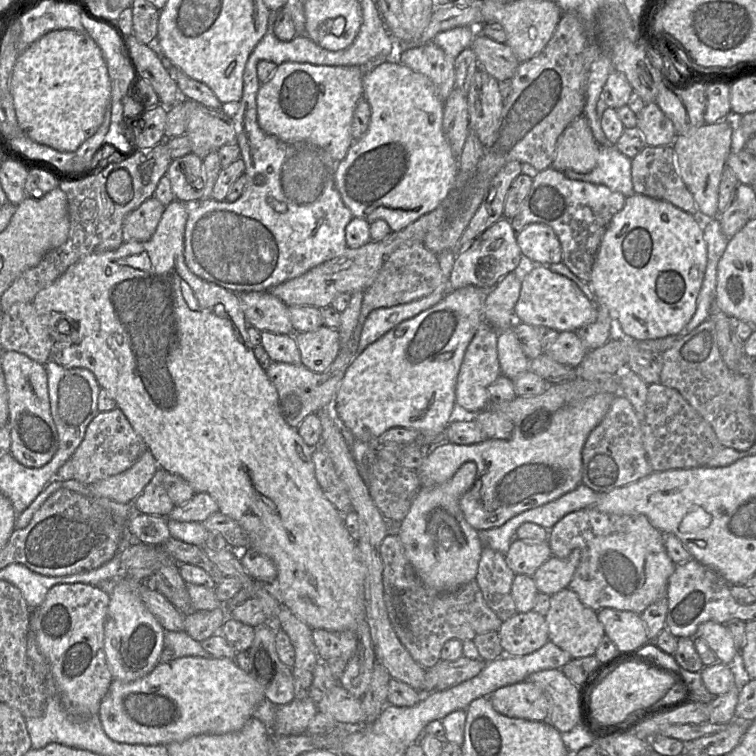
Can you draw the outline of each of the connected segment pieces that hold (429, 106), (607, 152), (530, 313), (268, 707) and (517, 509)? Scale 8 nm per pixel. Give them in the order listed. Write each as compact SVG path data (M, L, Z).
M380 62L375 64L371 70L364 74L362 84L363 98L368 102L371 109L369 125L364 135L352 143L346 156L337 163L334 174L335 186L340 193L344 204L349 208L354 217L362 218L369 224L378 219L385 220L392 232L398 232L414 223L421 216L434 211L448 196L455 183L457 173L460 170L459 159L457 159L453 154L450 144L448 143L443 132L442 122L444 101L438 97L429 78L423 74L411 70L409 67L401 63Z
M615 145L600 146L596 167L587 174L572 170L563 172L567 178L596 185L604 185L626 198L633 195L631 158L622 154Z
M545 265L526 266L526 269L521 273L521 292L514 309L516 323L524 323L535 328L548 327L560 333L576 332L579 328L596 321L597 300L591 302L573 281L561 274L552 272Z
M310 697L294 698L290 703L278 706L264 699L255 707L253 717L261 720L272 736L288 736L306 733L310 720L318 712Z
M610 393L596 394L592 397L584 399L583 401L563 407L555 411L554 413L549 415L549 418L547 420L546 420L547 417L545 416L544 412L535 411L534 417L532 421L530 422L530 424L522 424L523 426L526 426L525 429L527 429L528 431L523 432L522 430L525 430L524 428L520 428L519 426L516 426L510 438L506 440L486 439L483 442L480 442L477 444L470 444L470 445L459 445L459 444L454 444L450 442L444 442L444 443L440 443L439 445L435 445L429 450L426 450L422 463L417 469L420 485L421 487L434 487L437 485L441 485L449 481L457 472L457 470L461 467L462 464L464 464L465 462L474 462L477 467L476 479L473 486L460 499L459 504L460 504L461 511L467 523L477 531L498 528L502 526L505 522L510 520L511 518L515 517L516 515L524 511L527 511L529 509L542 506L553 500L556 500L562 495L574 490L579 484L582 483L582 450L583 450L584 444L589 434L591 433L591 431L602 421L602 419L606 415L616 395L622 395L622 394L610 394Z

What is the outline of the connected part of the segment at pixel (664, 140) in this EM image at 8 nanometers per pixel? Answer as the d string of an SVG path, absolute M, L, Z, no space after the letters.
M655 102L646 103L637 114L637 127L648 146L672 145L677 136L672 121Z

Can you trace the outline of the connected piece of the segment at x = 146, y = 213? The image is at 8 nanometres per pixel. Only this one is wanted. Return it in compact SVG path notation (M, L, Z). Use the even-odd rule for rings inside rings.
M155 197L143 202L123 221L124 242L146 242L154 235L165 206Z

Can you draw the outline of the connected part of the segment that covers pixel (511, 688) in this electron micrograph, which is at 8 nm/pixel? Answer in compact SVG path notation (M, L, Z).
M523 681L501 687L489 699L493 708L504 716L529 721L548 721L550 703L547 694L535 683Z

